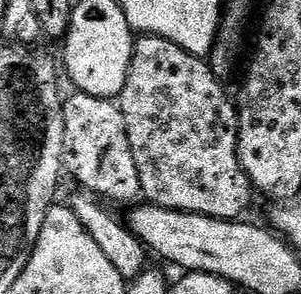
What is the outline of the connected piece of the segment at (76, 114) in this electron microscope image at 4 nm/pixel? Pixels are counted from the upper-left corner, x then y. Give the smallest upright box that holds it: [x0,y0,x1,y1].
[61,93,142,204]

